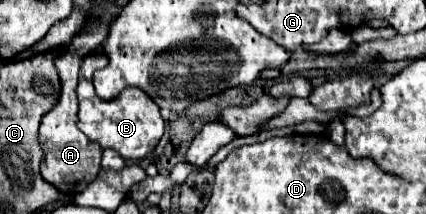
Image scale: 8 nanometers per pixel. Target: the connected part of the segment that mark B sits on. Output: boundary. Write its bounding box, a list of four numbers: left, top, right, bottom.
[77,53,163,161]

